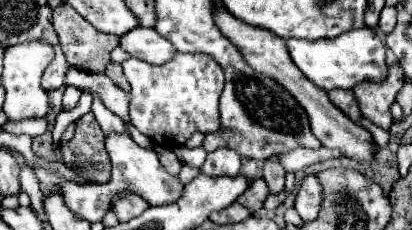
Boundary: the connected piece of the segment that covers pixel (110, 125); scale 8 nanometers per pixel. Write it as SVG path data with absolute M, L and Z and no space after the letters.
M88 91L88 93L90 93L92 99L94 99L94 101L92 101L92 113L96 115L96 121L100 123L102 131L122 131L122 133L126 133L122 119L120 119L118 115L114 115L112 111L108 111L96 93L92 93L92 91Z

